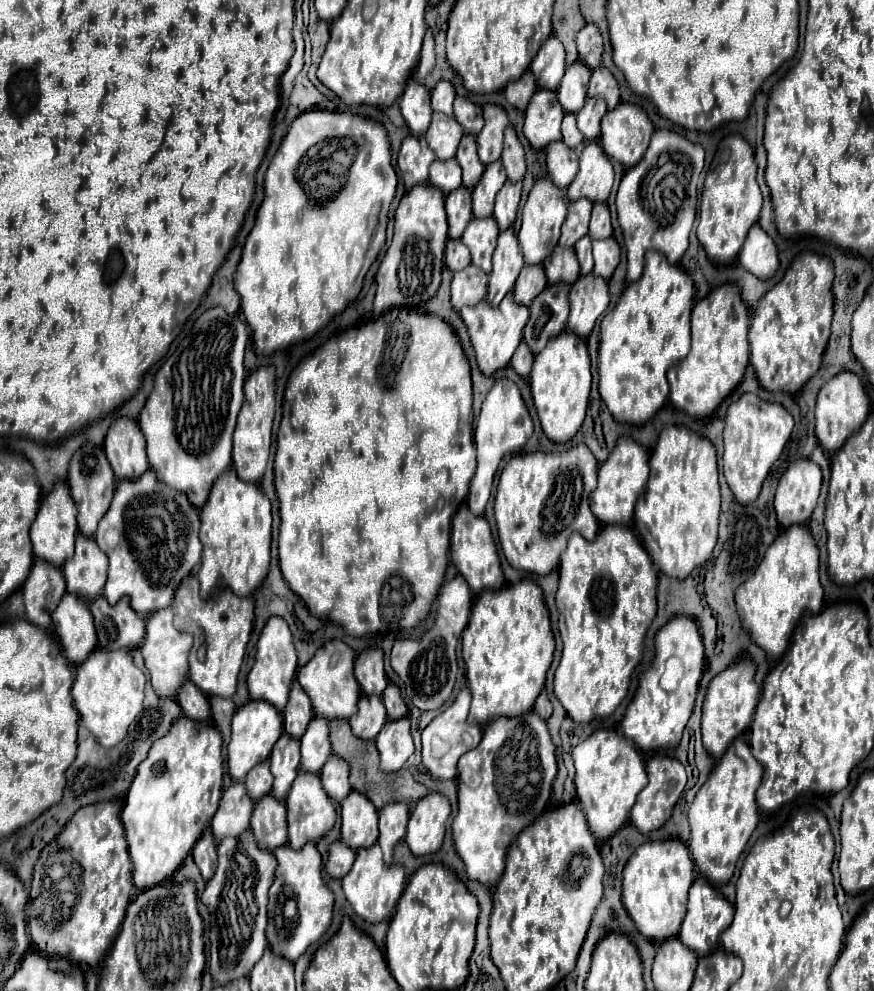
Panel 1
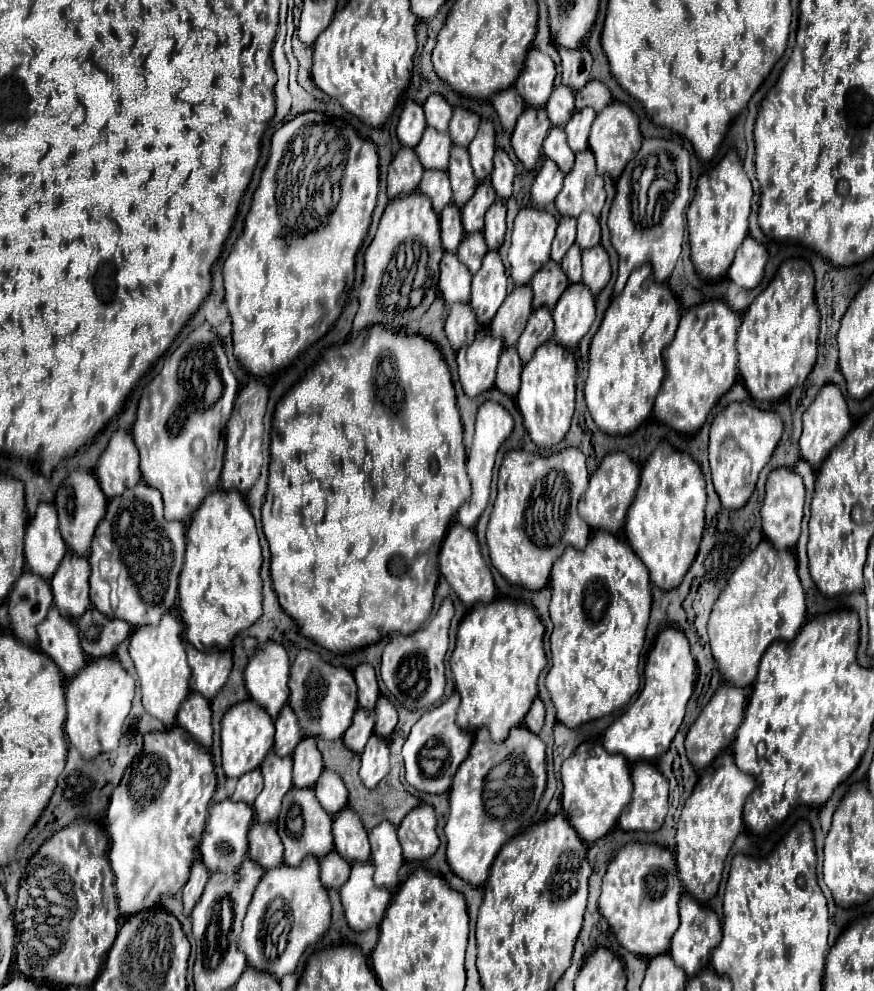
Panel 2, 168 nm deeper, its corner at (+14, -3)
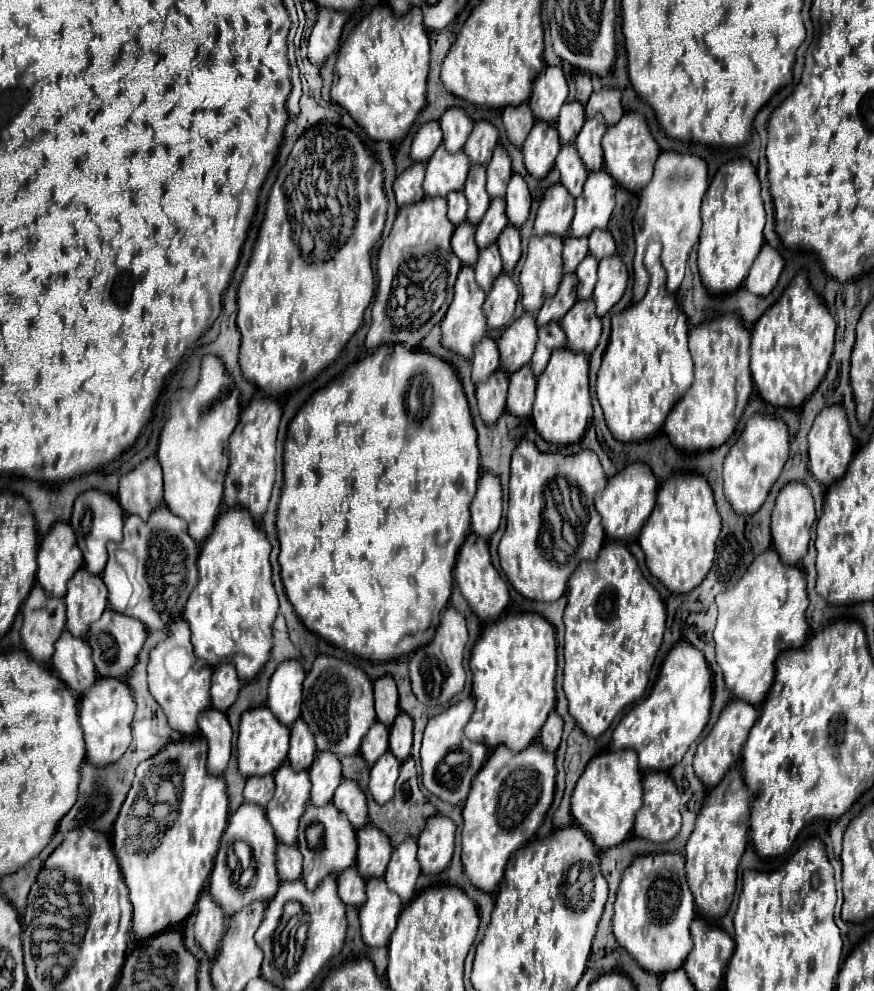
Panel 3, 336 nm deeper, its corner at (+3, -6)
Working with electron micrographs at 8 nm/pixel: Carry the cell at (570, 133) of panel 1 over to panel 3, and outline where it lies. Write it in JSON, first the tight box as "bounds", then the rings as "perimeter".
{"bounds":[555,145,587,197],"perimeter":[[[563,145],[559,155],[557,155],[557,163],[555,167],[559,169],[559,175],[561,175],[561,185],[565,185],[565,189],[577,197],[581,195],[583,191],[583,185],[585,185],[585,179],[587,179],[587,171],[575,151],[573,145]]]}

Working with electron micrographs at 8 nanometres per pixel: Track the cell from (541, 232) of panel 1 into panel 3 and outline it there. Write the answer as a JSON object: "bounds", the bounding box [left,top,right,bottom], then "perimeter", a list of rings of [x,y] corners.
{"bounds":[519,235,563,315],"perimeter":[[[555,235],[531,237],[527,259],[519,275],[521,295],[523,295],[521,303],[527,313],[537,315],[541,303],[557,293],[563,277],[561,251],[563,251],[563,239],[557,239]]]}

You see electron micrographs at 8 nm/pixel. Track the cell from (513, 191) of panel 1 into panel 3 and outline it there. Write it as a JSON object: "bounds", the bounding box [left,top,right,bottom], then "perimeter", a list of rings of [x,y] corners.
{"bounds":[499,225,521,273],"perimeter":[[[507,225],[503,229],[503,233],[499,235],[499,251],[503,257],[503,271],[511,273],[517,265],[517,261],[521,259],[521,237],[519,237],[519,229],[513,225]]]}

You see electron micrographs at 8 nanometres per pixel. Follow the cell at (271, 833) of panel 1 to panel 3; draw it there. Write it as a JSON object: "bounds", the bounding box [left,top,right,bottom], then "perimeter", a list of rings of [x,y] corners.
{"bounds":[277,843,301,881],"perimeter":[[[279,843],[277,847],[277,871],[281,881],[301,879],[301,853],[295,845]]]}

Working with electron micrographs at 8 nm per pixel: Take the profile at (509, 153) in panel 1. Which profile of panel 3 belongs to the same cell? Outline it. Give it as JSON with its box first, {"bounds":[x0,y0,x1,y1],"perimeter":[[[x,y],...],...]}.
{"bounds":[507,175,531,227],"perimeter":[[[513,175],[507,187],[507,217],[509,223],[513,227],[523,227],[527,217],[529,217],[529,209],[531,209],[531,193],[527,189],[527,183],[519,177]]]}

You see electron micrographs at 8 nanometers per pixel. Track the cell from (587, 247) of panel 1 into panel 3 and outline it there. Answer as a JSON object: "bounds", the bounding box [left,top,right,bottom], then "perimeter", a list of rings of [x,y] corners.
{"bounds":[575,255,599,299],"perimeter":[[[587,255],[579,263],[579,267],[575,271],[575,275],[579,279],[579,287],[577,287],[579,299],[591,299],[591,295],[593,295],[593,289],[595,289],[595,283],[597,283],[597,263],[599,261],[591,255]]]}

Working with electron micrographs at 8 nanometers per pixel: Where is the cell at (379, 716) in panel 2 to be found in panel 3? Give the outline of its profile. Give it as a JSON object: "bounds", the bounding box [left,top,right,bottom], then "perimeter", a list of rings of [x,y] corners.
{"bounds":[389,713,413,761],"perimeter":[[[407,713],[397,715],[397,723],[389,729],[389,749],[399,761],[407,761],[413,745],[413,721]]]}

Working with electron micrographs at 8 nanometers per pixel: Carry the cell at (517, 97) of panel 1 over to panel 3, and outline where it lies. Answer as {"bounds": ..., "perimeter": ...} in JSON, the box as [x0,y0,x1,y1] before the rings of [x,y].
{"bounds":[503,103,535,147],"perimeter":[[[527,103],[503,109],[503,125],[505,125],[509,141],[515,147],[521,147],[525,143],[533,123],[535,123],[535,117],[533,117],[533,113],[531,113]]]}

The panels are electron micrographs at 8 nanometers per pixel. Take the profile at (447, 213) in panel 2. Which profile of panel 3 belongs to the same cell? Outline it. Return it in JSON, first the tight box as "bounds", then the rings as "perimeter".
{"bounds":[451,221,479,267],"perimeter":[[[465,221],[463,225],[459,225],[455,229],[451,245],[453,245],[453,251],[461,259],[463,265],[473,267],[473,263],[477,263],[477,251],[479,251],[479,247],[475,243],[475,227],[469,221]]]}

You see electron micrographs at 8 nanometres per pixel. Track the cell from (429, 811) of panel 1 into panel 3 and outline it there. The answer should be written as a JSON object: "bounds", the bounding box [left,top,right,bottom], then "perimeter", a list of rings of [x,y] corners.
{"bounds":[417,815,455,875],"perimeter":[[[435,815],[427,821],[417,839],[419,863],[425,875],[435,875],[451,865],[455,851],[455,823],[449,817]]]}

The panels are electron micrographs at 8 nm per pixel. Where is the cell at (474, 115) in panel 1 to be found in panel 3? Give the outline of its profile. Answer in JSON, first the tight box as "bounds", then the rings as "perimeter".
{"bounds":[463,121,499,165],"perimeter":[[[479,121],[475,123],[473,133],[469,135],[469,141],[465,143],[463,151],[469,155],[471,163],[487,165],[493,155],[493,147],[497,145],[497,139],[499,139],[497,129],[489,121]]]}

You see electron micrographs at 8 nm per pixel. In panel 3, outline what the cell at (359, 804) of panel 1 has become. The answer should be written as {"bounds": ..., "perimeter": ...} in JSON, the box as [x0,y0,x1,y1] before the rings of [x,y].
{"bounds":[357,825,393,879],"perimeter":[[[367,825],[357,831],[357,841],[359,841],[357,871],[361,871],[361,875],[365,879],[369,879],[373,875],[383,877],[385,867],[387,867],[391,853],[393,853],[389,837],[381,829]]]}

